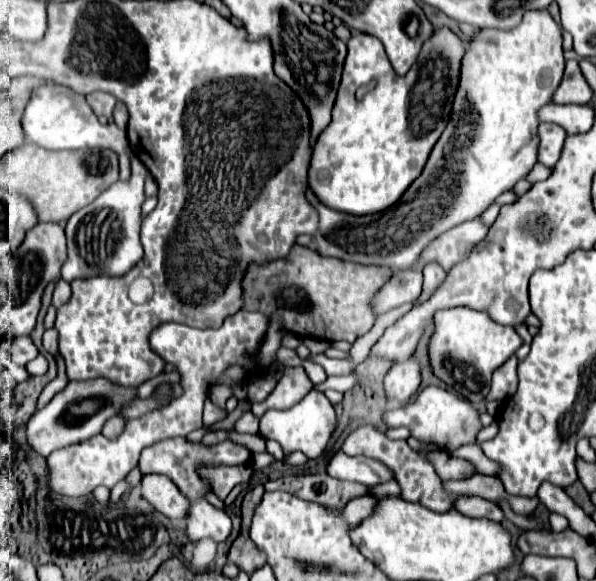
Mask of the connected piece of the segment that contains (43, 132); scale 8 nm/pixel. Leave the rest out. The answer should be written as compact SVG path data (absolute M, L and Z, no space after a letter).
M46 84L40 86L24 112L22 118L26 142L38 144L48 150L76 150L76 148L102 148L111 149L119 154L120 179L129 180L131 176L131 166L129 156L125 149L129 146L125 130L119 129L115 123L98 122L96 114L88 106L86 98L82 94L72 92L66 86L58 84Z

